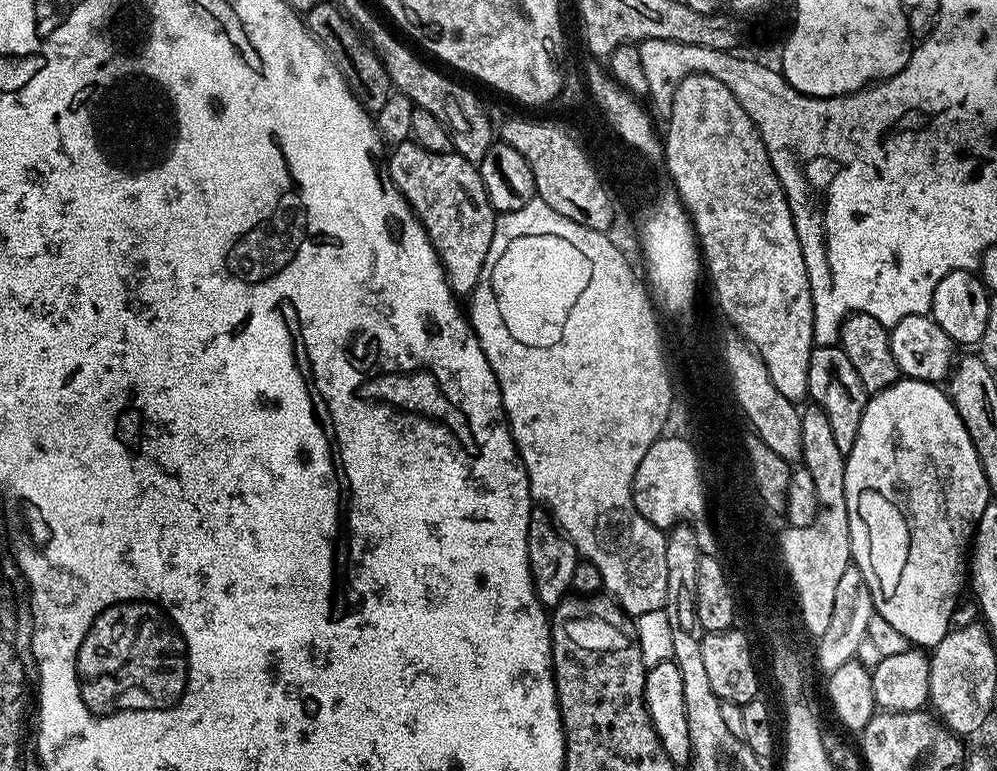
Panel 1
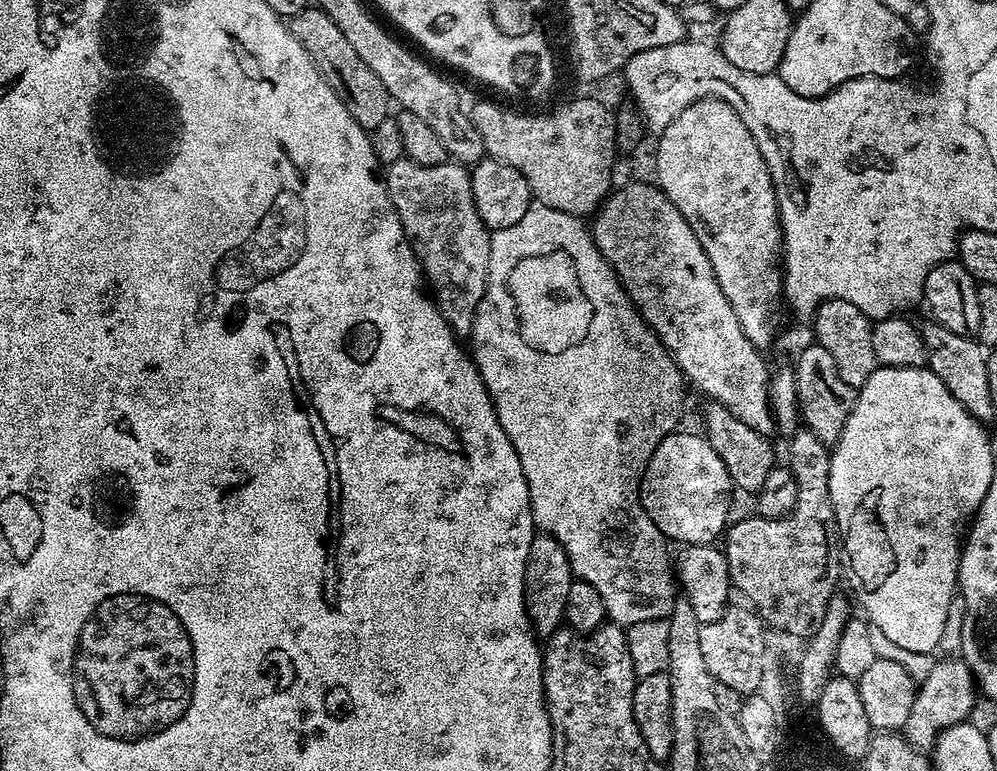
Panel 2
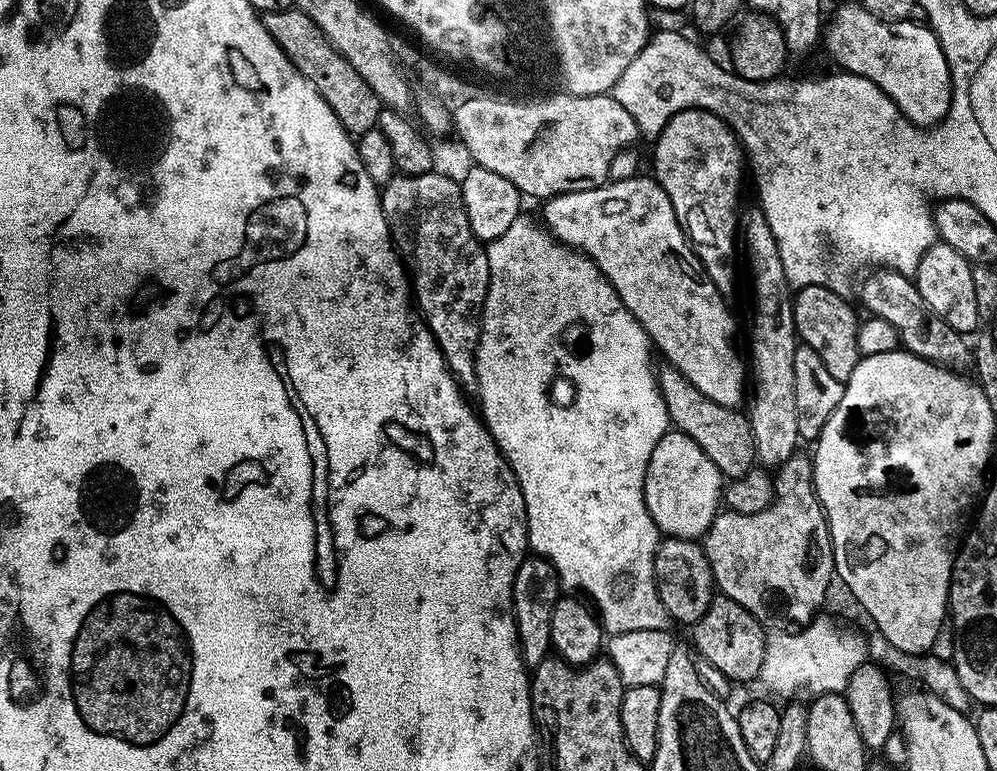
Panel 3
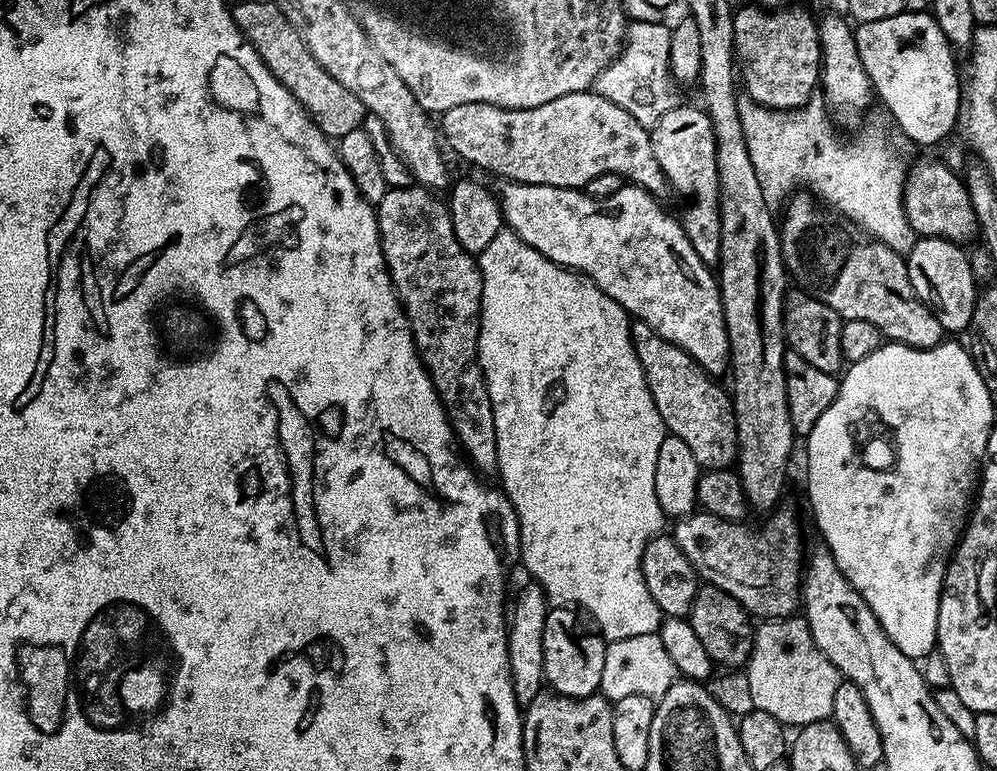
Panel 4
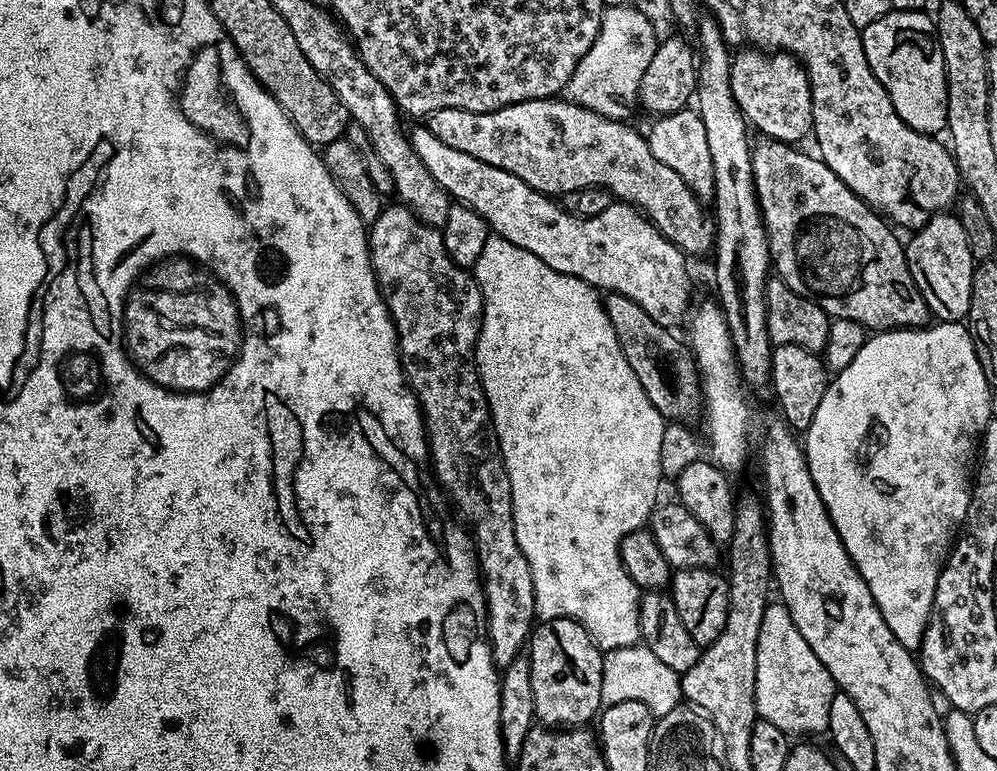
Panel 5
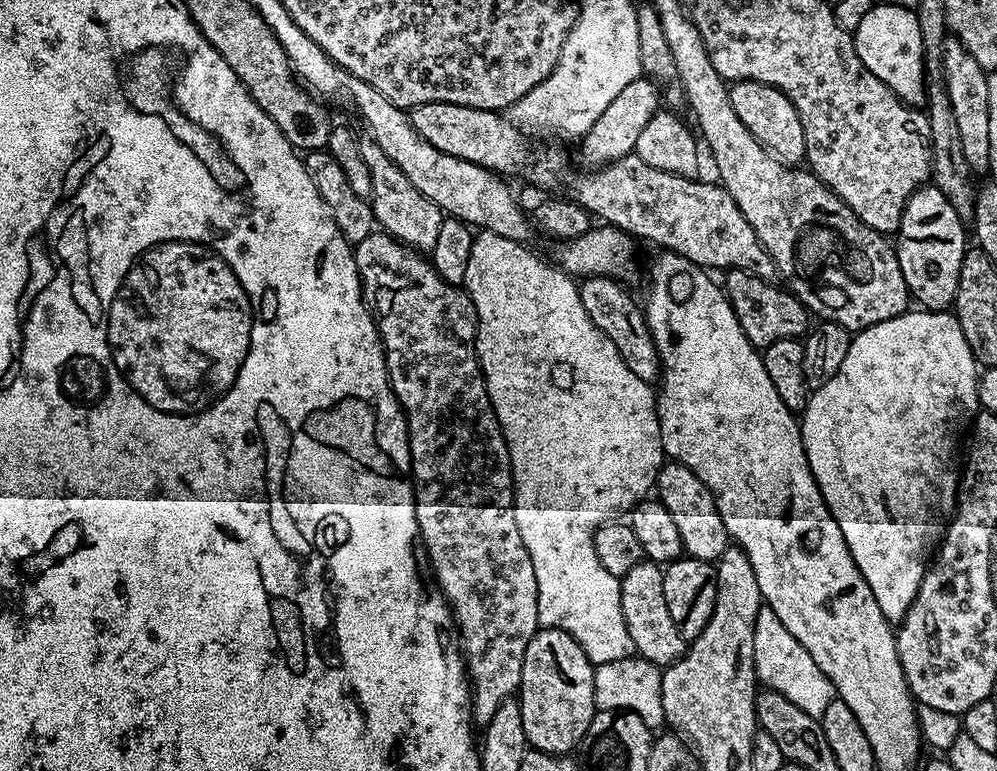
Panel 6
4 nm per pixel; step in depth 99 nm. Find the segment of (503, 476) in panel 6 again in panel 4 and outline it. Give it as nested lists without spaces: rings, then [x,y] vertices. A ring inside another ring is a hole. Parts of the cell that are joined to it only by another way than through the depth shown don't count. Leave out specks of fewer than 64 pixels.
[[[413,186],[411,188],[389,187],[388,192],[382,198],[382,202],[375,205],[376,221],[378,222],[378,230],[380,231],[380,245],[382,246],[382,254],[384,255],[384,261],[388,267],[392,284],[396,288],[396,295],[399,296],[400,303],[404,305],[404,313],[408,316],[408,325],[410,326],[412,337],[419,351],[420,360],[428,372],[428,377],[432,380],[432,385],[436,388],[436,393],[440,396],[440,400],[444,404],[448,421],[452,424],[453,437],[458,441],[458,444],[460,440],[461,445],[459,444],[459,447],[462,449],[463,455],[467,457],[477,473],[495,473],[497,471],[496,459],[498,458],[498,450],[496,449],[496,431],[494,430],[494,410],[490,402],[490,394],[484,385],[484,371],[480,369],[480,361],[476,359],[476,347],[478,346],[478,334],[480,333],[480,299],[482,298],[480,266],[477,257],[473,253],[467,252],[458,242],[458,238],[454,234],[454,226],[452,225],[447,203],[443,199],[439,200],[436,196],[439,195],[431,188],[422,188],[419,186]]]

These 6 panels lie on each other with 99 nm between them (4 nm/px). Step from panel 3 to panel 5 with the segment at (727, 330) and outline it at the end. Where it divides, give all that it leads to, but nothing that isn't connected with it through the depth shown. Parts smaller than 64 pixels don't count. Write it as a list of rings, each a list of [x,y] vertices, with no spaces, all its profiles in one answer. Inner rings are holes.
[[[426,126],[411,129],[410,139],[414,154],[418,154],[418,158],[422,162],[422,166],[426,166],[426,170],[430,170],[430,178],[434,178],[434,182],[438,182],[438,186],[442,186],[442,190],[455,203],[464,204],[470,210],[477,212],[484,221],[487,222],[489,229],[495,235],[506,238],[506,242],[514,242],[514,246],[522,246],[522,250],[530,250],[530,254],[534,254],[538,258],[542,258],[542,262],[546,262],[546,266],[550,266],[554,270],[558,270],[562,274],[570,274],[574,278],[582,278],[591,288],[599,290],[601,293],[617,292],[626,298],[630,298],[630,302],[638,302],[638,306],[642,306],[642,310],[646,310],[646,314],[650,314],[650,318],[654,318],[654,322],[658,322],[663,328],[672,328],[684,316],[684,307],[688,304],[688,299],[692,296],[692,280],[688,277],[689,257],[681,248],[674,246],[672,242],[667,240],[664,235],[652,225],[652,221],[639,212],[638,209],[630,204],[623,202],[613,202],[606,210],[602,210],[593,216],[578,216],[575,212],[568,211],[567,208],[561,206],[553,197],[544,195],[543,192],[534,190],[530,186],[526,186],[526,182],[522,182],[522,178],[514,178],[514,174],[510,174],[506,170],[498,170],[498,166],[490,166],[486,162],[482,162],[482,158],[473,158],[470,154],[462,154],[462,150],[453,150],[452,147],[446,146],[446,142],[434,138],[434,134],[430,134],[430,130]]]

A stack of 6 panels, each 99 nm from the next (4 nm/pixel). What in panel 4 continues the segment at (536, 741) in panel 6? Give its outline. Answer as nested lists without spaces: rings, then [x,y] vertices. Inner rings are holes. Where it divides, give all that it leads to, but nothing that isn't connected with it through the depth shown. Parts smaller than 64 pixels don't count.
[[[568,606],[549,607],[546,630],[542,630],[542,658],[546,658],[544,678],[547,687],[560,696],[580,700],[600,692],[602,666],[606,662],[606,641],[599,631],[591,627],[588,629],[575,614]]]

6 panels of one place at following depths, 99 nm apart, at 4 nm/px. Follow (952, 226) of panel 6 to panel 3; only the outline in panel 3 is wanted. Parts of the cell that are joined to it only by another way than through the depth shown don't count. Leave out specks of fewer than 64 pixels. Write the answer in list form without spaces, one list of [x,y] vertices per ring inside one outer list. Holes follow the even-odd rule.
[[[937,242],[930,246],[930,250],[926,250],[926,254],[922,254],[922,262],[918,262],[914,277],[918,294],[922,294],[926,306],[930,306],[930,310],[938,314],[938,318],[942,318],[946,326],[961,334],[969,334],[968,332],[972,331],[975,333],[976,324],[981,323],[980,311],[974,302],[972,270],[973,265],[969,264],[966,258],[962,258],[958,250],[954,250],[949,244]]]

